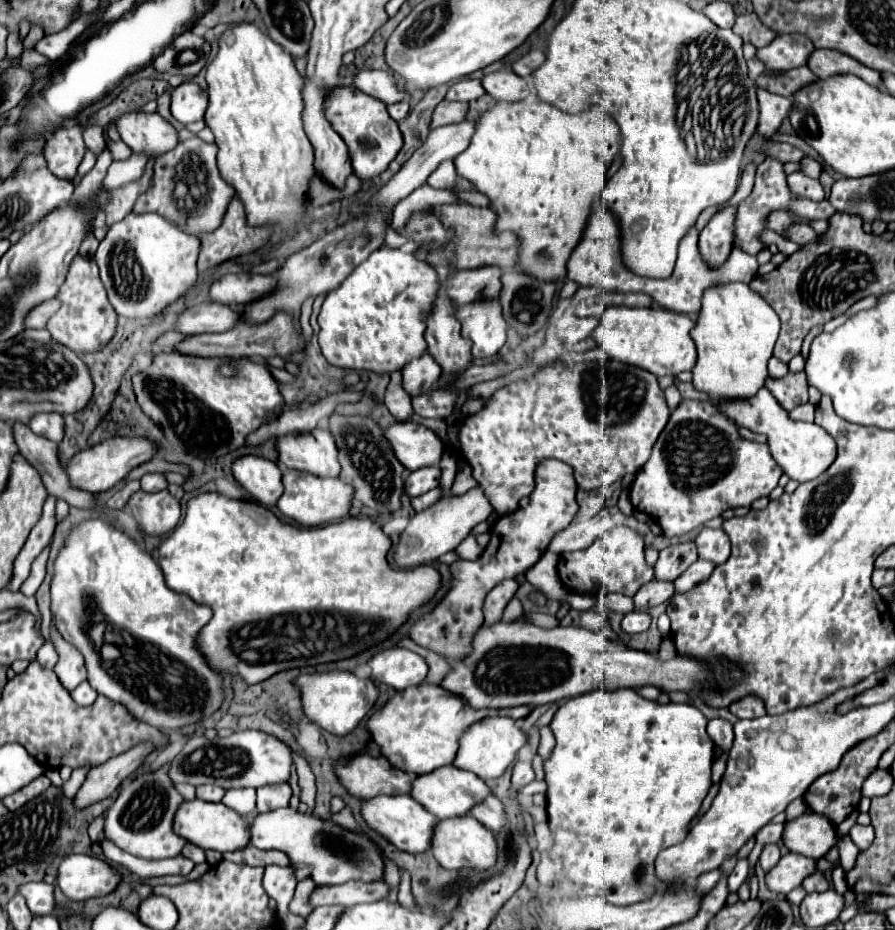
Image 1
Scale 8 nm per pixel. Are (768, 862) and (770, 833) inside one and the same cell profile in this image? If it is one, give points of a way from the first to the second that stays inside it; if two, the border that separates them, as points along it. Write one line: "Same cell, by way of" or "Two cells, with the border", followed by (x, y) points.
Two cells, with the border (758, 862), (760, 852), (762, 851), (764, 844), (778, 843)

